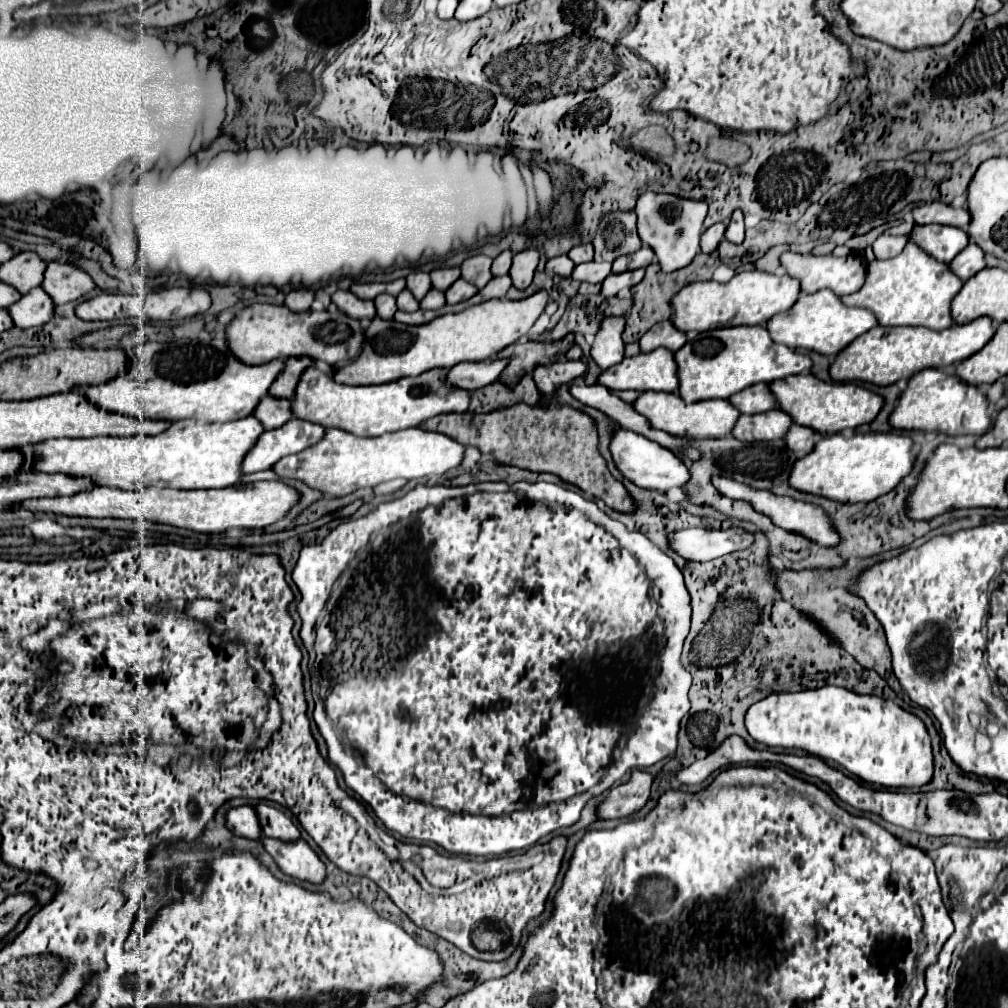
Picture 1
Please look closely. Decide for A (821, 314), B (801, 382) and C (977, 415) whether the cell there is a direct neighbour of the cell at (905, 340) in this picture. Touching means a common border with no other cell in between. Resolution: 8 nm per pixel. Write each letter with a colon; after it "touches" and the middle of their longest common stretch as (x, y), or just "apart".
A: touches (855, 339)
B: touches (842, 381)
C: touches (924, 369)

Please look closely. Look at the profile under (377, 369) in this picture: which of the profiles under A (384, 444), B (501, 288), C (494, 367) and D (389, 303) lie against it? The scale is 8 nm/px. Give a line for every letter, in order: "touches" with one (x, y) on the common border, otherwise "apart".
A: apart
B: touches (487, 300)
C: touches (470, 361)
D: touches (384, 319)

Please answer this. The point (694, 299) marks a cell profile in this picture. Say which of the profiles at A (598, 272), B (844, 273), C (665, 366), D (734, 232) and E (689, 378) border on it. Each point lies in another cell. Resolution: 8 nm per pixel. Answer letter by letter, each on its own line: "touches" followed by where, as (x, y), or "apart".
A: apart
B: touches (796, 280)
C: apart
D: apart
E: touches (717, 328)

